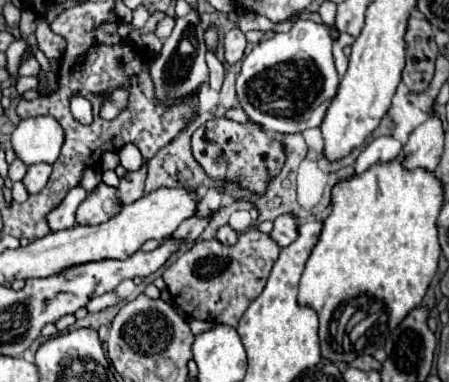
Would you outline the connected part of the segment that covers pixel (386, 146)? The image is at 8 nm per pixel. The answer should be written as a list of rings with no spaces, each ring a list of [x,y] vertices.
[[[380,136],[374,138],[358,156],[356,160],[356,172],[364,172],[368,166],[376,162],[390,162],[402,152],[402,144],[392,136]]]

